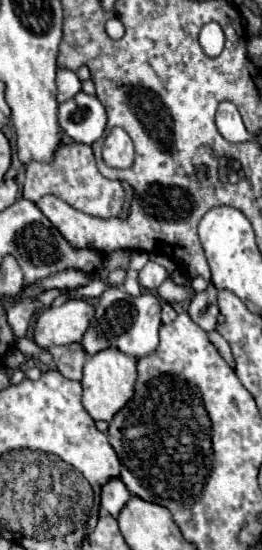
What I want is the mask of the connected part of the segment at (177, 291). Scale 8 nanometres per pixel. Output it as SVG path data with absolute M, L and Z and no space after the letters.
M168 278L168 280L158 288L158 296L160 296L162 300L174 304L174 302L182 302L184 298L188 298L188 296L190 296L190 288L178 286L178 284L172 282L172 278Z

